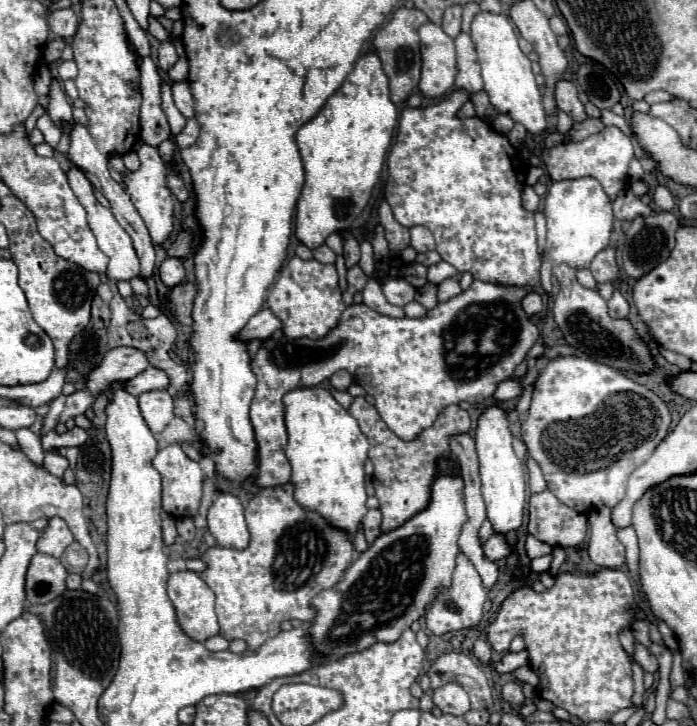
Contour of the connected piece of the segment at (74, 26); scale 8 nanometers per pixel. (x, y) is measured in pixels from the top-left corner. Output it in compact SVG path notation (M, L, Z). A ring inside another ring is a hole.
M72 8L54 10L48 14L48 26L56 36L66 40L66 38L72 38L74 32L78 30L78 16L74 14Z

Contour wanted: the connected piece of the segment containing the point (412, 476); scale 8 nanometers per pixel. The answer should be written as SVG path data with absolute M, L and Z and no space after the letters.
M354 398L348 412L358 420L360 430L370 440L370 460L374 464L372 486L376 490L376 498L380 500L382 532L390 532L428 506L430 486L434 476L438 474L438 458L450 456L448 438L452 434L470 430L470 416L460 406L452 404L440 412L434 426L426 428L426 432L422 432L418 440L402 440L394 432L390 432L386 422L378 416L376 408L368 404L364 398Z

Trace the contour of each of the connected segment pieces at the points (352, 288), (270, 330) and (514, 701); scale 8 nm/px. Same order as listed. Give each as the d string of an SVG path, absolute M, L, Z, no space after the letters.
M360 266L350 268L350 270L348 270L348 292L350 292L350 294L360 292L360 290L364 288L366 280L368 280L368 278L366 278L366 274L362 272L362 268L360 268Z
M264 306L256 316L252 316L250 318L250 322L244 326L244 330L240 332L240 338L242 340L254 340L254 338L262 338L262 340L266 340L266 338L270 338L276 330L280 330L282 328L282 322L278 320L278 316L274 316L272 312L270 312L270 308L268 306Z
M508 682L502 688L504 700L508 700L512 706L522 706L524 704L524 694L522 694L522 684L520 682Z

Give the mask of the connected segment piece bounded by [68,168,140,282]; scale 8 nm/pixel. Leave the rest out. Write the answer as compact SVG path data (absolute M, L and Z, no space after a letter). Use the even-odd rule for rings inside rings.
M70 168L68 172L68 180L70 180L70 186L76 194L76 198L80 200L80 204L86 208L88 212L88 224L90 224L90 230L94 232L96 240L98 240L98 246L100 250L110 258L110 264L108 264L108 278L114 280L114 282L120 282L120 280L132 280L132 278L140 278L140 262L138 262L138 256L136 256L136 250L132 246L132 238L130 234L116 222L116 218L112 216L110 208L102 206L94 192L92 192L92 184L88 182L88 178L78 170L78 168Z

